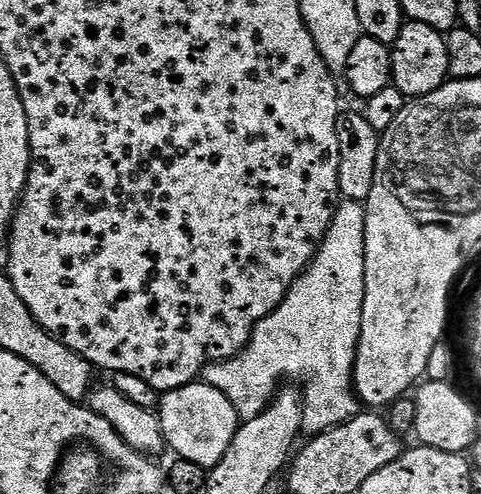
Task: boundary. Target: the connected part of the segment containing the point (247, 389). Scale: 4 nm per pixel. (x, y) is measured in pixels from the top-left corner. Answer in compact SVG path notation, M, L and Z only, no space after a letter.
M343 200L336 207L333 214L333 222L329 226L329 230L325 234L325 238L319 243L319 248L315 252L315 256L311 259L311 263L307 265L307 271L295 280L293 286L287 291L287 297L283 299L277 307L268 314L261 322L257 322L257 326L251 332L251 337L247 343L247 347L242 352L238 352L232 360L221 360L218 364L208 364L203 369L201 376L206 384L213 386L217 390L221 390L221 394L225 394L225 398L229 398L229 402L237 410L240 421L252 420L257 418L257 414L261 414L267 409L268 404L275 399L284 382L295 382L291 380L300 380L303 383L301 387L301 395L303 397L303 427L308 433L318 434L326 432L328 428L336 428L345 422L349 422L360 411L361 404L355 394L355 351L359 345L361 338L361 314L363 313L363 303L365 302L365 218L367 217L367 209L360 201Z

